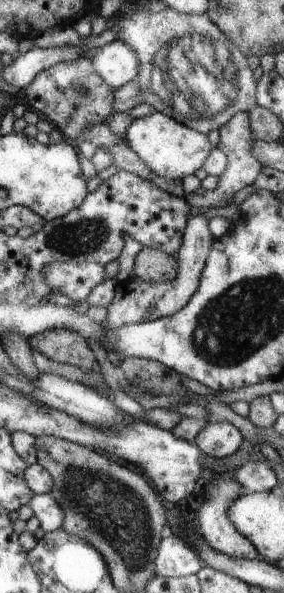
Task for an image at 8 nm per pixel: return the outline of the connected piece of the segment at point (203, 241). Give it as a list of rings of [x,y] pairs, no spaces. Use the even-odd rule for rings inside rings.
[[[202,214],[191,216],[187,220],[183,234],[183,243],[176,256],[179,264],[177,277],[166,282],[151,283],[134,276],[121,283],[118,282],[116,285],[116,296],[106,307],[107,316],[101,322],[101,325],[111,331],[122,325],[133,325],[166,318],[182,310],[198,288],[201,272],[214,239],[213,234],[210,232],[209,220]]]

